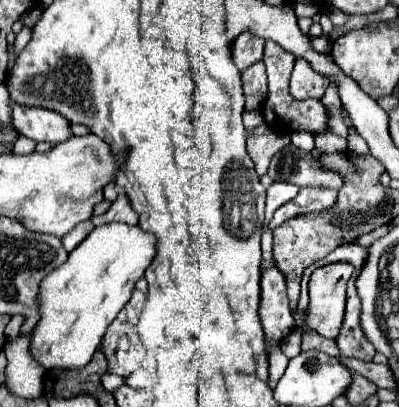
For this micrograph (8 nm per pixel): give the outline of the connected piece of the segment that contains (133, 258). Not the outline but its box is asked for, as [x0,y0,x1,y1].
[32,222,156,370]

